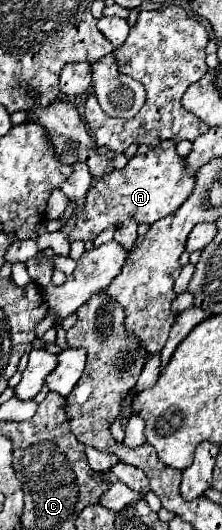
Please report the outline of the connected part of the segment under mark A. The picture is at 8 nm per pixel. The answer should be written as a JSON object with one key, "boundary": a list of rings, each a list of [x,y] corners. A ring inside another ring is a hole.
{"boundary":[[[165,141],[159,147],[149,149],[145,155],[131,157],[125,169],[113,169],[93,183],[85,197],[85,209],[79,213],[69,241],[95,241],[103,229],[119,227],[127,219],[151,225],[177,211],[181,203],[191,195],[193,187],[195,175],[189,175],[185,157],[177,155],[173,141]]]}

